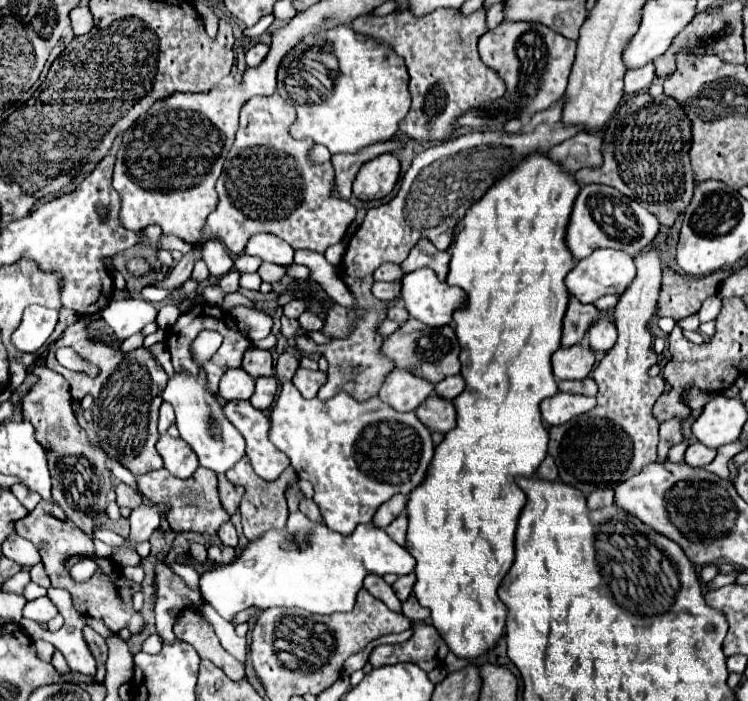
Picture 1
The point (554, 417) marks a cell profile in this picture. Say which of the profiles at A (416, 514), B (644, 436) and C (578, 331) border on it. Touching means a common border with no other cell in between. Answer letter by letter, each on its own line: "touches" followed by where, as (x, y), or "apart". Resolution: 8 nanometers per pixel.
A: touches (540, 410)
B: touches (576, 416)
C: apart

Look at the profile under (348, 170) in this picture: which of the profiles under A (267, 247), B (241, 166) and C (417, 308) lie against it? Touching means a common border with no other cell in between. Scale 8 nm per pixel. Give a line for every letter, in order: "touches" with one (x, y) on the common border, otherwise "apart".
A: apart
B: touches (335, 183)
C: apart

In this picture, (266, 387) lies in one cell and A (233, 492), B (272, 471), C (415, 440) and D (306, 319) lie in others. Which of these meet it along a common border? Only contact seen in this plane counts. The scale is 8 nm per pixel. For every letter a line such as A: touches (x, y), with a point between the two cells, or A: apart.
A: apart
B: touches (256, 407)
C: touches (275, 398)
D: apart

